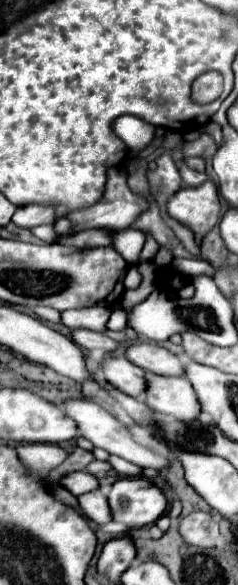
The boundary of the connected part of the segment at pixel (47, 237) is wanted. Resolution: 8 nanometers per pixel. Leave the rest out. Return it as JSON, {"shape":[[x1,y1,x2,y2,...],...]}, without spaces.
{"shape":[[47,224,47,226,35,226,31,232,33,232,37,238,41,238,43,242,55,242,55,238,57,238,57,232,55,232,53,224]]}

